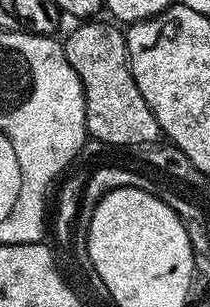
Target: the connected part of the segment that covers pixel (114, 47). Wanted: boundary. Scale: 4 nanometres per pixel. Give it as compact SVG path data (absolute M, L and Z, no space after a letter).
M85 20L69 34L69 39L64 39L63 45L67 64L75 68L81 81L83 96L85 97L85 128L90 139L103 142L107 146L127 148L141 148L146 144L153 144L162 137L161 125L155 120L147 100L139 92L129 67L129 57L125 47L124 33L112 21L97 22L101 20Z

